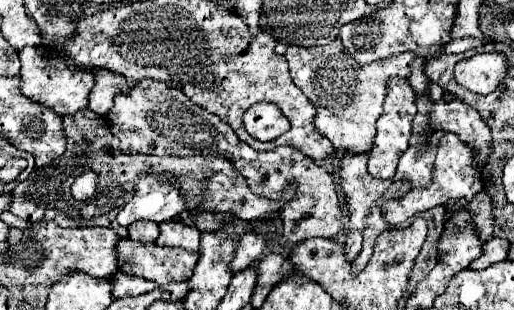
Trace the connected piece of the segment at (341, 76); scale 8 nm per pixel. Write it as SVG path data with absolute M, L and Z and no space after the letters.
M332 40L328 46L314 46L314 48L286 46L286 48L288 48L286 60L290 64L290 76L316 108L316 120L314 120L316 130L324 134L334 144L336 150L352 150L352 152L370 150L376 134L374 124L382 114L386 82L392 76L408 78L414 54L406 52L360 66L356 64L356 60L346 56L342 42L338 40Z

